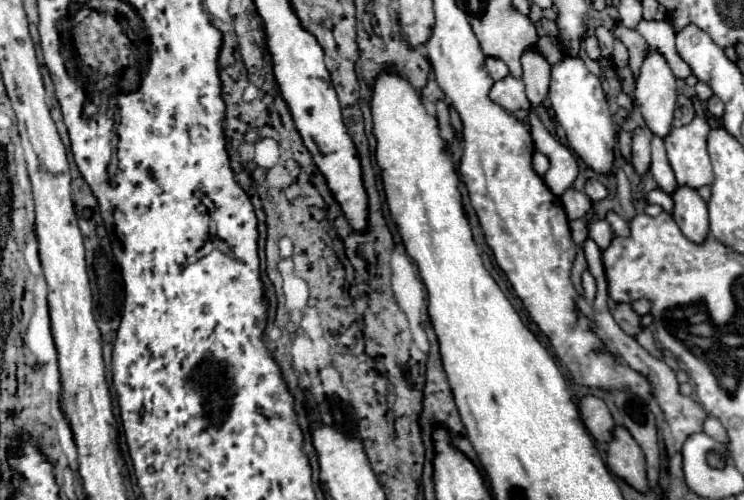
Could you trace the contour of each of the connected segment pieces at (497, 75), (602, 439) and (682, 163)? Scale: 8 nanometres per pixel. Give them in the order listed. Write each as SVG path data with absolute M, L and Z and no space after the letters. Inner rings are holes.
M488 57L488 59L486 59L486 71L490 73L490 77L492 77L494 81L498 81L498 79L502 79L502 77L508 75L506 63L504 63L502 59L496 59L496 57Z
M586 395L580 399L580 417L590 431L590 435L598 443L606 443L612 439L614 419L606 407L606 403L594 395Z
M694 117L688 125L672 129L666 135L666 153L670 167L680 185L688 187L702 187L714 181L710 157L706 151L706 137L708 137L708 123L700 117Z

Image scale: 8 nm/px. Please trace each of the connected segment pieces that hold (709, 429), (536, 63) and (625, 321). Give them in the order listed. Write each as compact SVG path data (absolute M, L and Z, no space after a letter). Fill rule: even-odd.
M708 417L708 419L706 419L706 423L704 423L704 433L708 433L708 435L714 437L714 439L718 439L720 443L726 443L726 431L724 431L722 423L720 423L718 419L714 419L714 417Z
M528 49L522 55L522 69L524 69L524 85L526 95L530 99L532 107L542 105L542 101L548 95L548 83L550 83L550 63L536 51Z
M620 303L620 305L616 307L614 319L616 319L616 323L618 323L628 335L638 335L640 329L642 329L640 317L638 317L638 315L632 311L632 307L626 305L626 303Z

